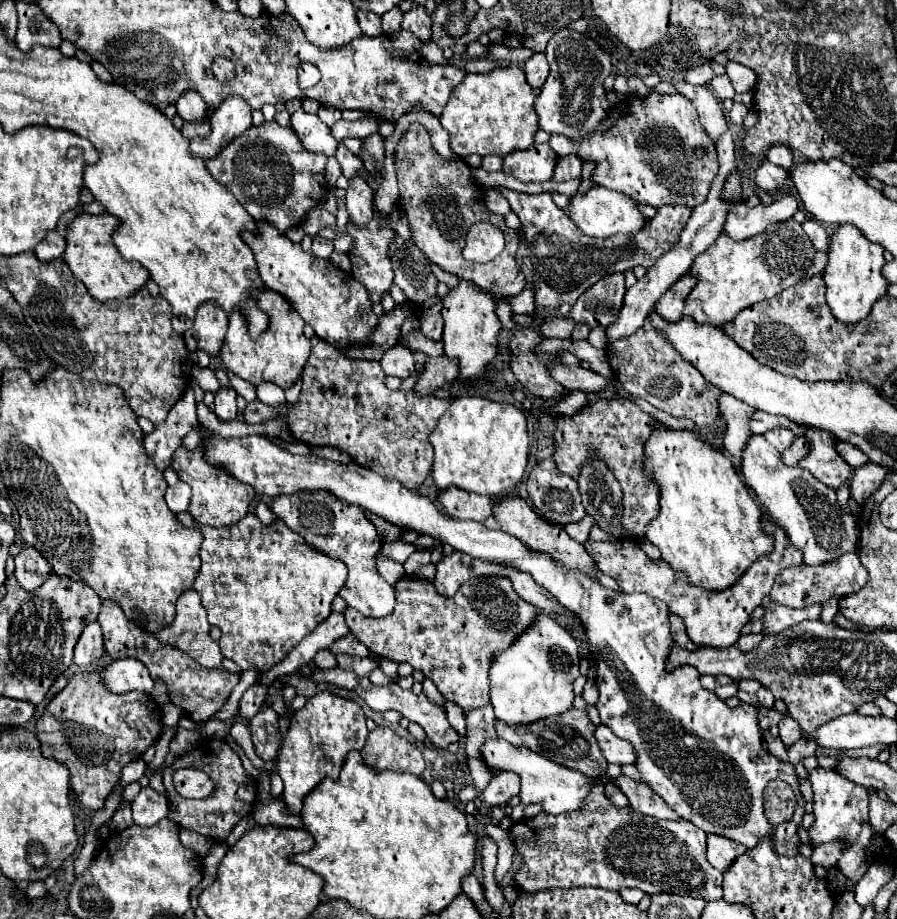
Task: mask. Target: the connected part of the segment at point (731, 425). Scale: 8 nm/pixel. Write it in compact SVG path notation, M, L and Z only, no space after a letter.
M720 394L718 398L718 408L720 408L720 418L728 422L726 436L724 436L724 450L732 454L732 462L738 468L740 464L740 448L744 448L744 442L752 436L750 432L750 416L752 408L744 402L736 402L736 398Z

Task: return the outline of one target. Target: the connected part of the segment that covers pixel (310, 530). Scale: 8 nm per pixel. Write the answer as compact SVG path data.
M318 490L292 494L292 498L274 498L270 510L292 532L298 532L310 546L346 564L348 578L344 588L340 590L340 596L348 606L367 617L379 618L390 614L390 610L394 608L394 588L376 570L376 556L380 552L382 540L360 506L340 502L340 498L332 498L332 494L324 494L324 490Z

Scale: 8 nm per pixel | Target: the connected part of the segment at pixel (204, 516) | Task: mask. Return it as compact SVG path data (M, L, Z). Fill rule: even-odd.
M182 446L172 456L172 468L180 476L180 480L192 488L188 512L192 514L194 520L198 520L204 526L220 528L220 526L238 524L248 514L248 504L254 500L256 490L252 490L252 486L248 486L248 484L236 482L236 478L232 478L232 476L224 476L222 470L208 466L208 462L204 462L202 456L204 454L200 454L200 448L194 452L188 452Z

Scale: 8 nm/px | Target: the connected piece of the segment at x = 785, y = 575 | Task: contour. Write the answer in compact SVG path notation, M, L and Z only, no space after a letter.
M842 554L836 560L822 562L820 566L794 566L794 568L784 568L778 572L776 582L770 590L770 600L788 606L788 608L804 608L810 606L812 602L826 602L830 596L844 598L860 588L864 588L868 582L868 574L864 566L858 560L858 554Z

